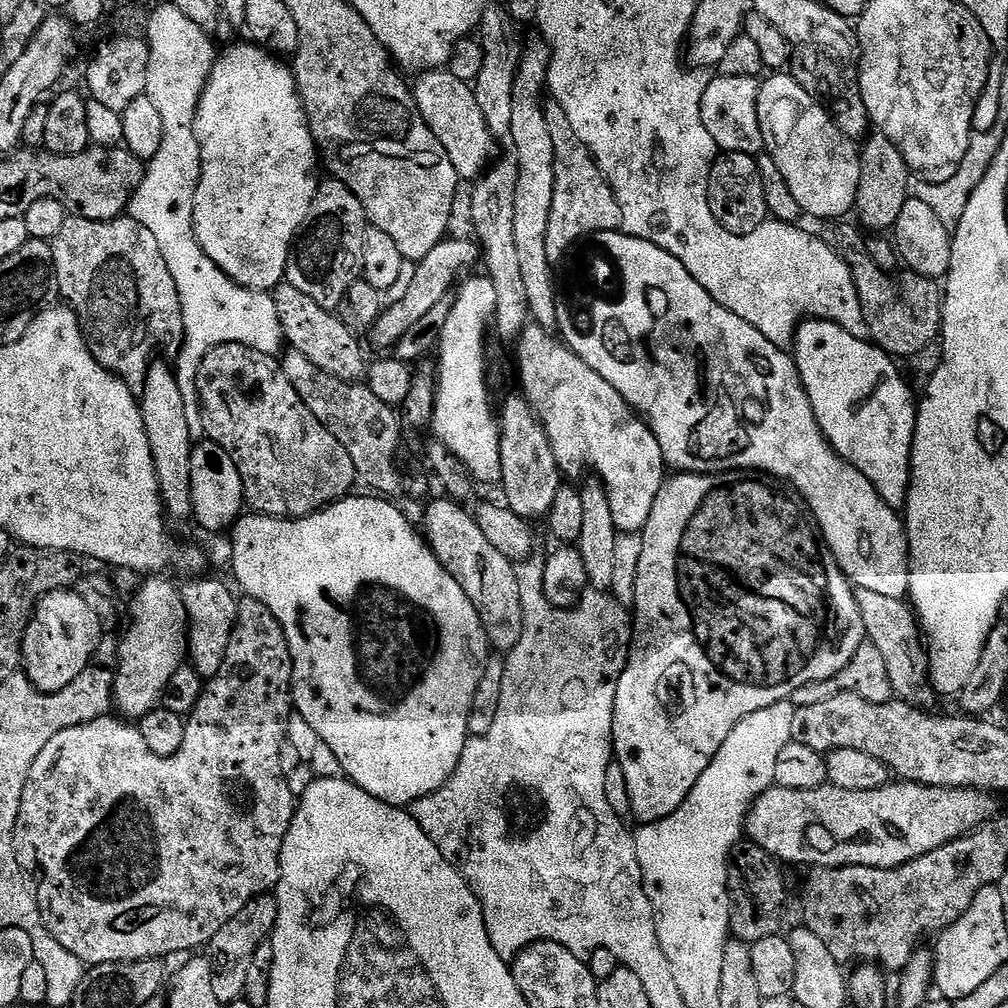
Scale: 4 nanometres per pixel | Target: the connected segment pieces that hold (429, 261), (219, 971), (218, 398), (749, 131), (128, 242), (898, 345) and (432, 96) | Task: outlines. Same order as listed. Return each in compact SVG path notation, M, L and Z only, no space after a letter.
M454 236L442 240L426 258L417 261L410 284L402 294L402 299L396 301L390 309L381 311L378 322L368 333L368 339L378 350L391 351L395 349L398 339L402 338L423 317L431 311L435 303L444 300L448 290L456 280L456 274L468 271L475 263L479 263L481 257L479 245L473 240L454 238Z
M265 894L246 902L234 918L214 934L210 945L210 959L212 962L212 981L214 994L222 1006L231 1006L241 999L246 986L246 970L250 970L250 958L254 958L254 950L262 946L272 935L272 927L278 918L278 902L275 895Z
M223 344L214 350L210 350L210 354L206 354L206 358L202 358L196 385L198 386L200 405L204 415L205 437L213 440L215 444L222 445L230 454L238 474L242 478L247 507L253 513L262 516L278 516L281 520L301 520L304 516L321 512L322 509L333 504L336 500L343 500L355 489L352 487L357 487L358 481L354 462L350 462L350 454L346 454L346 446L342 446L342 442L338 442L338 438L334 438L334 434L330 434L330 430L326 430L326 426L322 426L322 422L318 422L318 418L314 418L314 414L310 414L310 410L306 410L306 402L302 402L302 398L298 398L298 390L294 390L294 386L290 386L290 378L286 378L281 361L277 357L267 356L264 352L247 348L241 344Z
M717 75L710 86L706 86L706 94L702 94L702 122L706 130L710 130L710 138L714 138L721 153L737 152L759 157L765 151L762 126L758 120L759 93L760 84L755 76L730 78Z
M69 215L62 222L62 230L58 230L50 243L56 271L55 287L68 299L65 300L67 307L80 320L90 354L107 372L113 372L131 392L143 393L148 366L155 357L152 355L161 348L169 352L169 357L175 358L184 344L178 286L174 286L174 274L170 274L170 266L166 266L166 258L162 258L162 250L158 250L154 234L131 218L87 220Z
M844 218L816 220L810 231L846 262L852 275L852 287L858 290L858 302L872 335L871 343L877 344L893 358L916 356L919 352L926 351L931 344L937 343L940 334L941 285L926 276L917 276L911 270L891 276L886 270L879 268L874 263L874 258L870 258L865 233L855 223L852 225L848 222Z
M429 70L415 77L414 95L416 105L434 138L446 150L446 158L450 158L450 166L459 174L461 181L472 182L484 175L493 163L492 151L498 147L485 115L478 107L476 90L472 84L462 82L462 78L454 78L446 70Z

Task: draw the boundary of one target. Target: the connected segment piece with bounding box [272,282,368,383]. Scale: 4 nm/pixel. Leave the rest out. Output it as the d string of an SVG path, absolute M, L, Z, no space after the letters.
M287 282L273 289L272 295L275 298L275 306L280 325L283 328L285 343L293 351L305 355L318 369L340 381L359 383L367 375L368 360L364 358L364 352L359 342L361 339L345 326L333 311L319 306L314 298L307 297L306 294L302 293L302 290L298 290L293 284Z

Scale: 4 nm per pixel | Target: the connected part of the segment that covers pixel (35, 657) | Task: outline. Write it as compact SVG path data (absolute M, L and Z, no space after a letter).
M75 590L43 596L24 635L23 675L39 692L57 692L70 686L93 663L101 635L98 616Z

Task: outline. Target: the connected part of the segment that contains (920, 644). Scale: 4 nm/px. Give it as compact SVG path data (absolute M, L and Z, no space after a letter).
M856 588L855 593L865 637L882 662L886 662L886 674L890 674L893 697L921 710L931 709L931 704L938 700L938 693L928 678L928 650L915 611L901 598L886 598L865 588Z

